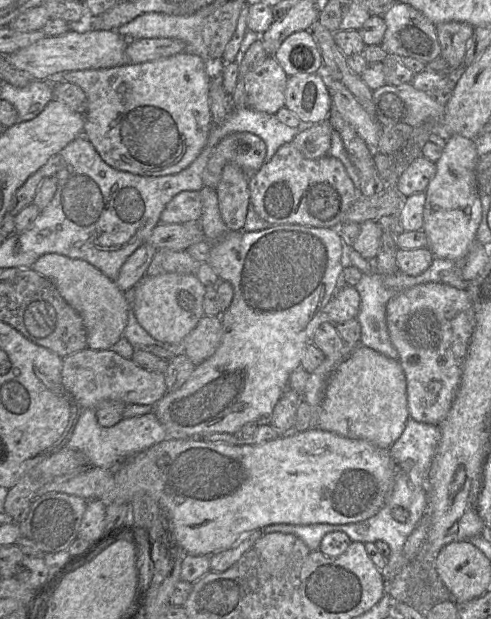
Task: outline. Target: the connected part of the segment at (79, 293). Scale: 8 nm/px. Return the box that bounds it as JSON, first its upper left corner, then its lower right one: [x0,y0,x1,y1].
[31,253,130,350]

